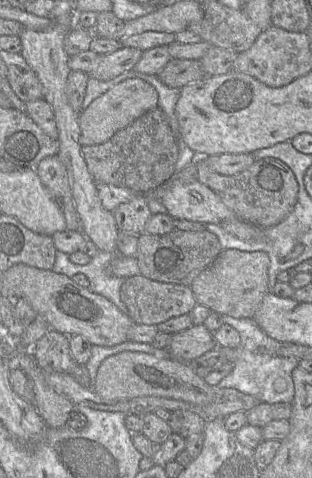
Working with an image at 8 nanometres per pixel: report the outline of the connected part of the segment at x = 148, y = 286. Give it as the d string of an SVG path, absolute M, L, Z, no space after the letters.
M141 273L125 280L120 288L120 296L132 321L144 325L158 325L170 318L189 314L197 304L190 286L155 281Z

